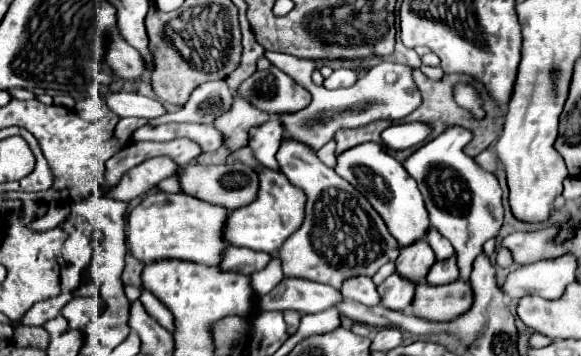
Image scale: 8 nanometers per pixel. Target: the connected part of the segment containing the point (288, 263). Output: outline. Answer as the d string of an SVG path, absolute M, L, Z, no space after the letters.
M283 140L277 152L277 162L279 162L281 172L289 176L291 184L295 184L307 194L307 206L305 206L307 216L305 216L303 226L277 252L277 256L281 258L285 276L317 280L339 290L345 280L353 276L373 276L383 264L397 260L401 246L387 230L379 212L375 212L375 208L367 202L367 198L361 192L357 192L347 180L337 176L333 168L325 166L311 148L305 148L305 144L297 144L295 140Z

